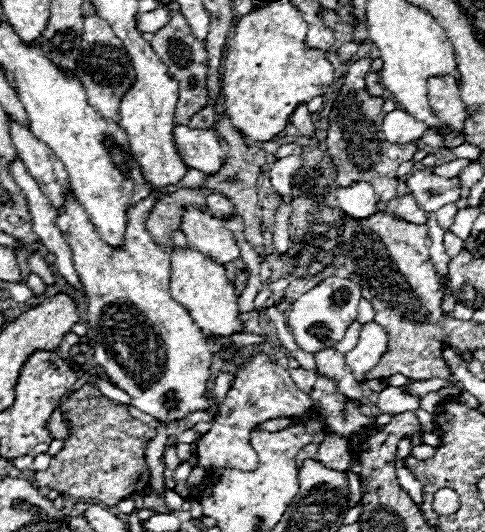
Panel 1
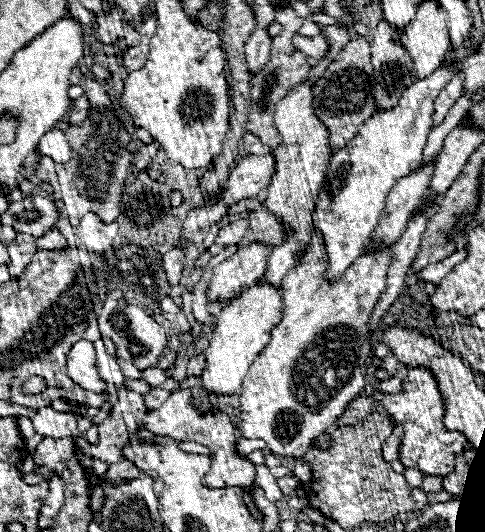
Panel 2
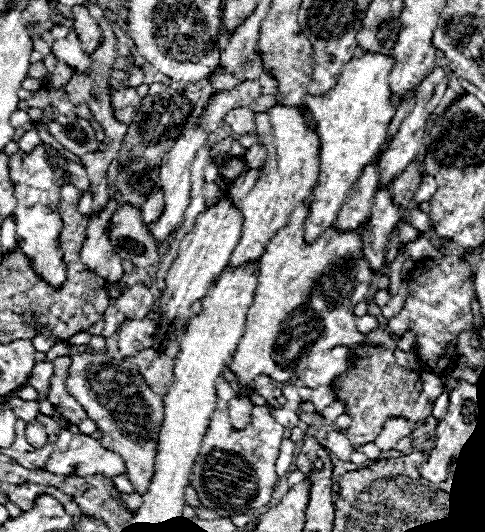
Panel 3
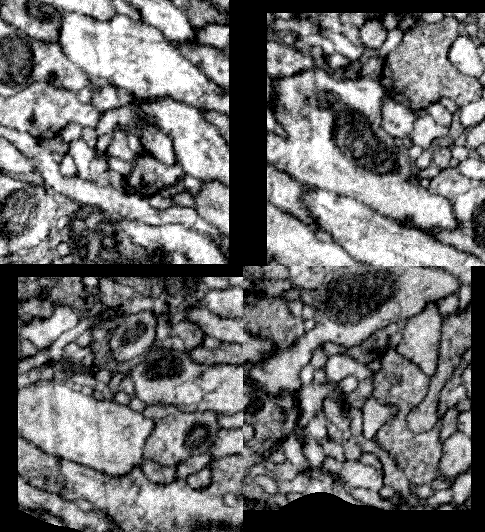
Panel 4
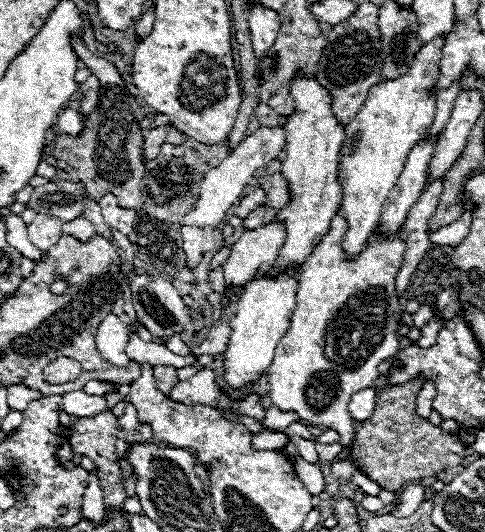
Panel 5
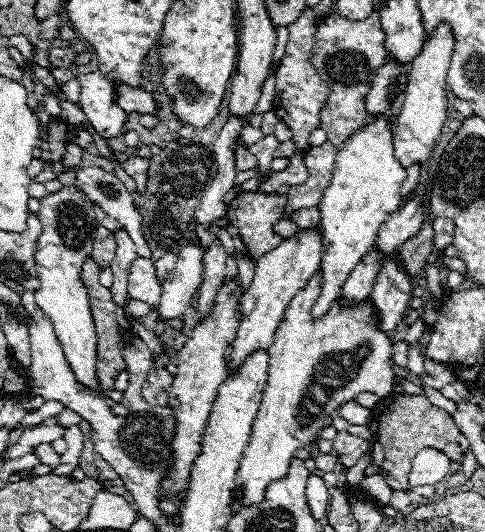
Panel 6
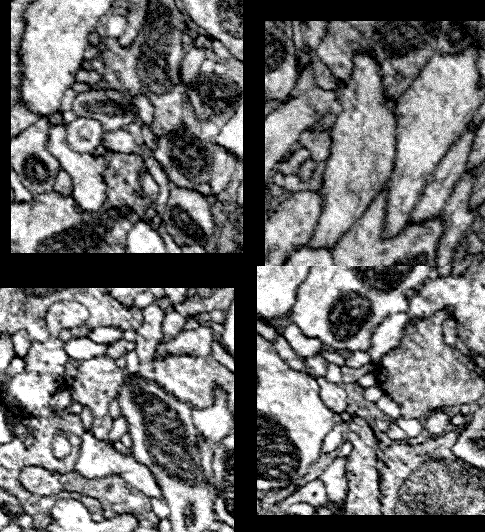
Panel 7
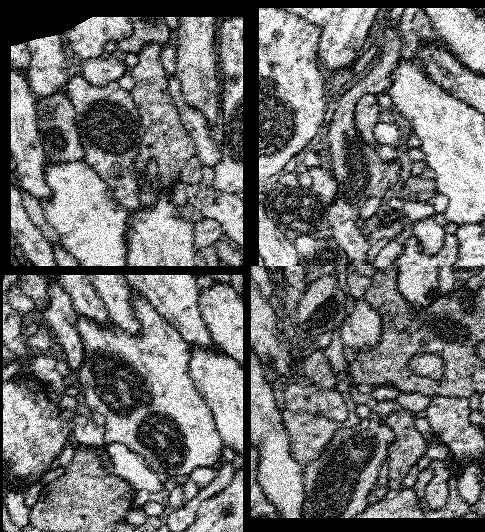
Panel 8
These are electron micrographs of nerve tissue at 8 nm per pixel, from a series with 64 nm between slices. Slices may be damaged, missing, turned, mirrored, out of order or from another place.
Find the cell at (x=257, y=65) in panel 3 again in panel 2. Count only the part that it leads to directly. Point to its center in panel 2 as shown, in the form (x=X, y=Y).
(x=251, y=145)

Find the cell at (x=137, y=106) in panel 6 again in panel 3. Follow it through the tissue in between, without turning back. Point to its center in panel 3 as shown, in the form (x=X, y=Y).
(x=89, y=32)

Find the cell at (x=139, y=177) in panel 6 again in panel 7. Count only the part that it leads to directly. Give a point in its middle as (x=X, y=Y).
(x=191, y=64)

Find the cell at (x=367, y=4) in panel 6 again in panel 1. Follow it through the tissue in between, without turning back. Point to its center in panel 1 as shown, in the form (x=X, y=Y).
(x=149, y=23)

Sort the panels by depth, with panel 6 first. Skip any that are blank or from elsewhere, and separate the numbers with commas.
6, 4, 3, 8, 7, 5, 2, 1

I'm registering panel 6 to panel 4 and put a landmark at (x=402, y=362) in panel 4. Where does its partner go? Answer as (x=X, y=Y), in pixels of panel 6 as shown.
(x=87, y=497)

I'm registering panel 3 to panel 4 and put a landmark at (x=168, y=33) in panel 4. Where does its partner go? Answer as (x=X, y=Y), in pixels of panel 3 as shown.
(x=375, y=171)

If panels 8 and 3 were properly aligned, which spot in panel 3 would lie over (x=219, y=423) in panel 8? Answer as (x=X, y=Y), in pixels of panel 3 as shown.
(x=238, y=325)

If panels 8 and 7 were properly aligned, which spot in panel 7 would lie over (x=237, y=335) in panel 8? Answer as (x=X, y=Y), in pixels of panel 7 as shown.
(x=277, y=253)

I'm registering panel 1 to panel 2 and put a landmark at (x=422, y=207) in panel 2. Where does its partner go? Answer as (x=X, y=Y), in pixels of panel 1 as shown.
(x=33, y=186)

